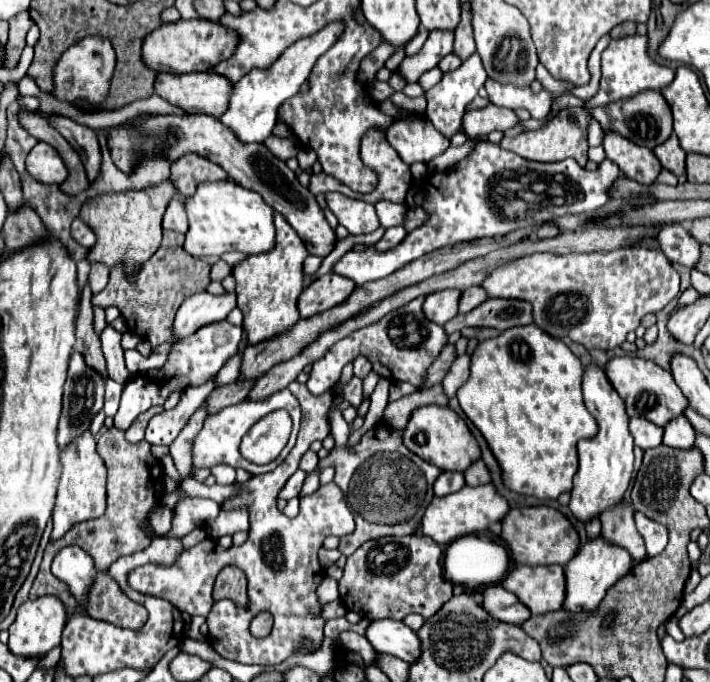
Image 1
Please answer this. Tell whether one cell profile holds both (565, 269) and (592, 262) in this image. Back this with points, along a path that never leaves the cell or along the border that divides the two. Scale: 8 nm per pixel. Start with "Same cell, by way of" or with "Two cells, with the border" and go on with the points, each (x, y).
Same cell, by way of (577, 262)

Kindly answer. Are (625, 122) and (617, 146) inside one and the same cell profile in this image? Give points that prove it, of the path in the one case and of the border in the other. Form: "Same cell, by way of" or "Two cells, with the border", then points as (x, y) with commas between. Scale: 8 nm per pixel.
Two cells, with the border (605, 131), (620, 133), (620, 136), (627, 137), (627, 139), (633, 141), (633, 143), (643, 146), (644, 148), (649, 148), (653, 150)

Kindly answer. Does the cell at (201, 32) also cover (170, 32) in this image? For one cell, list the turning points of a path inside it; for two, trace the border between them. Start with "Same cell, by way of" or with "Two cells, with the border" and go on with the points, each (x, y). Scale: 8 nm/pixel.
Same cell, by way of (200, 30)

